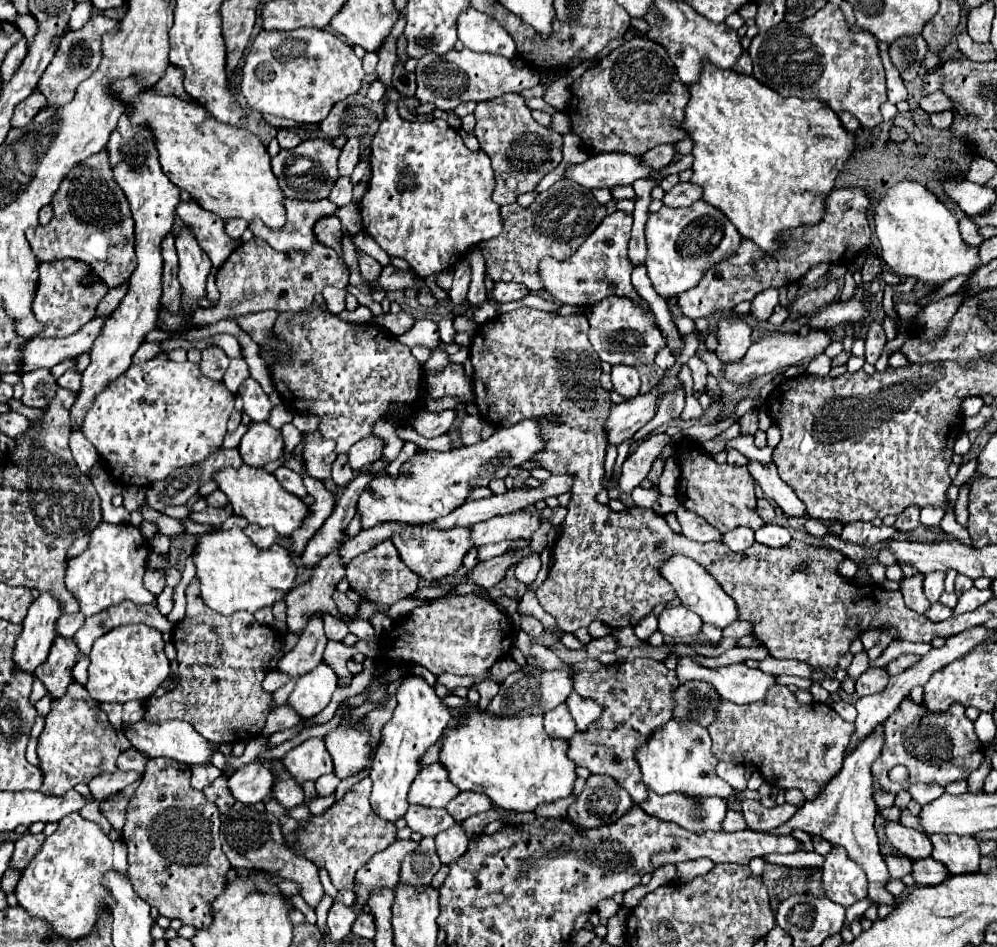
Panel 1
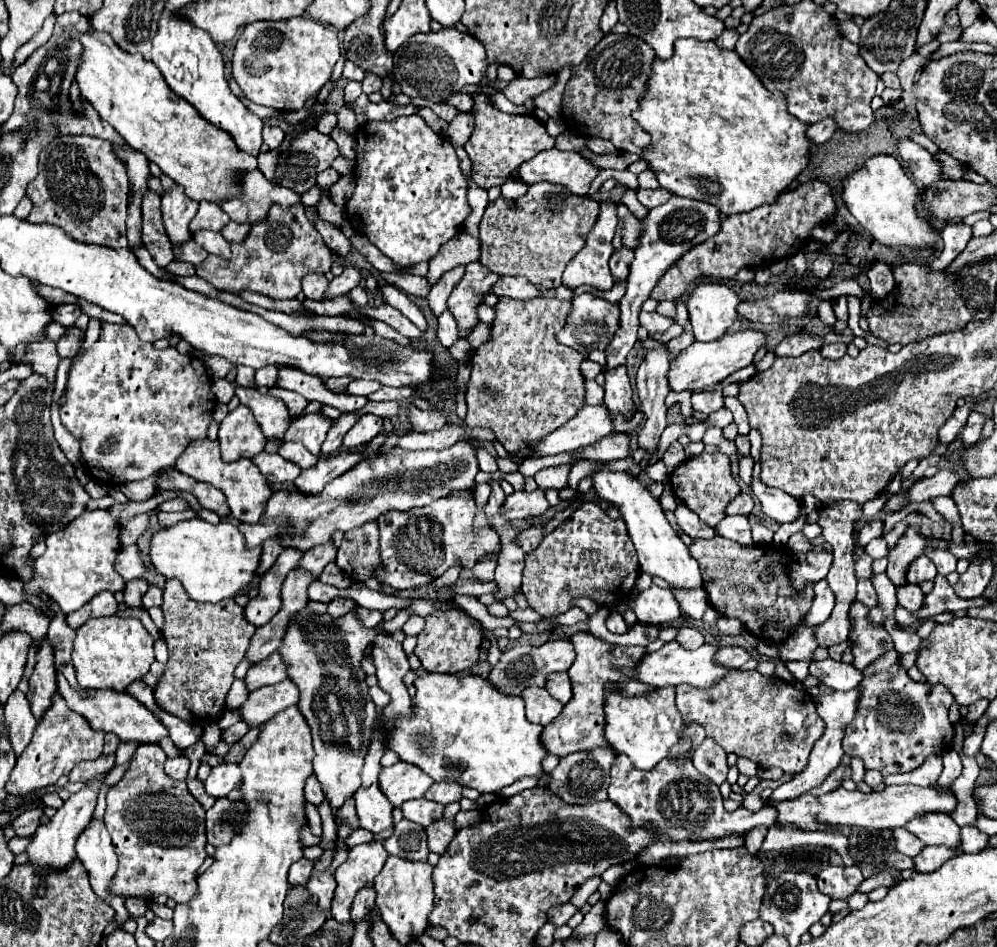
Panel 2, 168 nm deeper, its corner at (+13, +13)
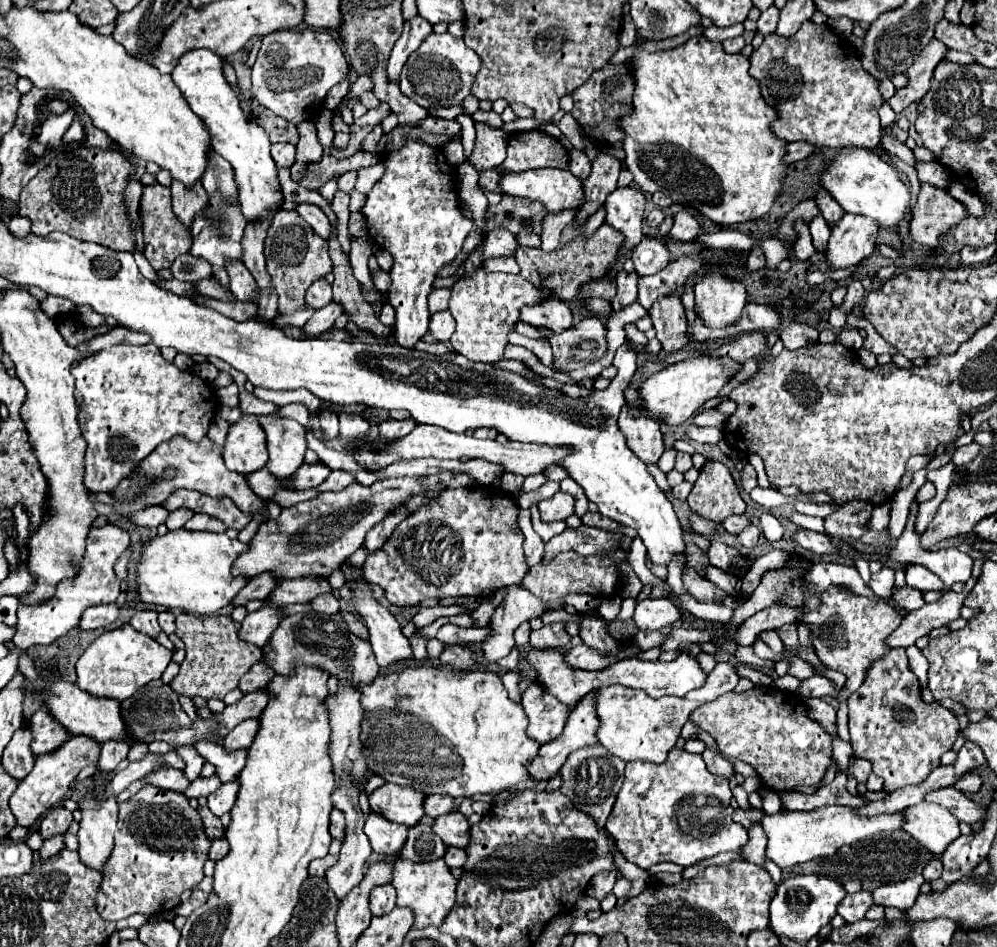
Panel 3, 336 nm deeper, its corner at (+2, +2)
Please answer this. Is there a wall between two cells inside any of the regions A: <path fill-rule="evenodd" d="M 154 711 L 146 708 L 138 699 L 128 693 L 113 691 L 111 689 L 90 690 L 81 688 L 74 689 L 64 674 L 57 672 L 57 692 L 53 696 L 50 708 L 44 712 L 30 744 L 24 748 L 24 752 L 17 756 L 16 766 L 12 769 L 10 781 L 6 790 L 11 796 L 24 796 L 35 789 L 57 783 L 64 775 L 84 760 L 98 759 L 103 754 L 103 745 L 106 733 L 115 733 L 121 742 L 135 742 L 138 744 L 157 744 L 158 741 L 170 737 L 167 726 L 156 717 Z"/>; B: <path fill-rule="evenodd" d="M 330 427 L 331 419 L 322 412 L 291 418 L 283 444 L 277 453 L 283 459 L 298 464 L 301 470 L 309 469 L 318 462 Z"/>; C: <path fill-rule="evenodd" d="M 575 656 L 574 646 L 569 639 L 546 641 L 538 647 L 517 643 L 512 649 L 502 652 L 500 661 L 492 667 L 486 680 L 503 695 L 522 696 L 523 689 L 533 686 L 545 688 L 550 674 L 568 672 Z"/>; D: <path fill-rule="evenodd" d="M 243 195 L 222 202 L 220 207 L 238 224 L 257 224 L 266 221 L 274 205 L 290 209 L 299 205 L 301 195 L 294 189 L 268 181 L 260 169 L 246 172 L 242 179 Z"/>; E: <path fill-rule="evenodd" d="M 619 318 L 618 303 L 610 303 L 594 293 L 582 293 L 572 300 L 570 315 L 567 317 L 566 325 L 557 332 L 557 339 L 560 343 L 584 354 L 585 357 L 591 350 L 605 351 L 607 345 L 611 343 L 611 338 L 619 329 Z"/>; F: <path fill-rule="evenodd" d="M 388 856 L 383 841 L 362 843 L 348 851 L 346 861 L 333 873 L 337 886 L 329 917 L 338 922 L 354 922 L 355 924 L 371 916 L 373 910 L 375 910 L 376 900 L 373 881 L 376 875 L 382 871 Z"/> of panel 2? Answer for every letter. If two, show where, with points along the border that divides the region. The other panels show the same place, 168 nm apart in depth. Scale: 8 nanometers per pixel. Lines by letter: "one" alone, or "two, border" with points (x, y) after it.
A: two, border (57, 691), (71, 710), (79, 713), (94, 728), (106, 732)
B: two, border (283, 442), (301, 442), (318, 457)
C: one
D: one
E: one
F: two, border (372, 887), (363, 888), (354, 897), (349, 907), (351, 921)

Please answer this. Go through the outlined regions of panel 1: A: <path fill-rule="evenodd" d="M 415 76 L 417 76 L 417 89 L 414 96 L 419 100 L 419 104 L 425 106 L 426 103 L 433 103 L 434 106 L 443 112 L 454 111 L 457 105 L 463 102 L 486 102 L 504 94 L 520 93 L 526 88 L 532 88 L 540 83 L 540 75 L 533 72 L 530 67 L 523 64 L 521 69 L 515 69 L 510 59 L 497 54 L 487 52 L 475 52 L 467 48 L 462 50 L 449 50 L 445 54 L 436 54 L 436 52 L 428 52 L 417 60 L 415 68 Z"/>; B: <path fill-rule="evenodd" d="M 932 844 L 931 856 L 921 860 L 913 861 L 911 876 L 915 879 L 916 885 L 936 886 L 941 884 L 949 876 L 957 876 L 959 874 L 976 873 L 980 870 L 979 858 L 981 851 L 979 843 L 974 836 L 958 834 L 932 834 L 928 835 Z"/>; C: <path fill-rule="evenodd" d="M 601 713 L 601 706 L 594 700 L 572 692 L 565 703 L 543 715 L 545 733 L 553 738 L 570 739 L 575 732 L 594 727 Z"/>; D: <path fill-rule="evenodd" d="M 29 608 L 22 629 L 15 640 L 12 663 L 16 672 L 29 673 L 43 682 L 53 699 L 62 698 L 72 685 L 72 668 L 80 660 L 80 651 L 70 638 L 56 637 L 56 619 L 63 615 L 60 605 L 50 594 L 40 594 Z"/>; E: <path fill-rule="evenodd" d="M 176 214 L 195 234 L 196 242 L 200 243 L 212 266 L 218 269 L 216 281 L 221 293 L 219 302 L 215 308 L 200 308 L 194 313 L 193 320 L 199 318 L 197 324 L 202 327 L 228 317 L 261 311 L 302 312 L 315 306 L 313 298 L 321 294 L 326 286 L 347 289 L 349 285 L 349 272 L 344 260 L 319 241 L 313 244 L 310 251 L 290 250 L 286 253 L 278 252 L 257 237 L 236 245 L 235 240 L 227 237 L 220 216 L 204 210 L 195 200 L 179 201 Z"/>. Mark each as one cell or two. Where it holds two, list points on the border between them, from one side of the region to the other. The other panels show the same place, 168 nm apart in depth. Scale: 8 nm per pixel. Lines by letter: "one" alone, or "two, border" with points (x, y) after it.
A: one
B: two, border (931, 857), (940, 861), (947, 868), (950, 875)
C: two, border (565, 703), (571, 717), (578, 730)
D: two, border (55, 636), (48, 650), (46, 660), (34, 671), (34, 675)
E: two, border (236, 245), (227, 257), (218, 269)

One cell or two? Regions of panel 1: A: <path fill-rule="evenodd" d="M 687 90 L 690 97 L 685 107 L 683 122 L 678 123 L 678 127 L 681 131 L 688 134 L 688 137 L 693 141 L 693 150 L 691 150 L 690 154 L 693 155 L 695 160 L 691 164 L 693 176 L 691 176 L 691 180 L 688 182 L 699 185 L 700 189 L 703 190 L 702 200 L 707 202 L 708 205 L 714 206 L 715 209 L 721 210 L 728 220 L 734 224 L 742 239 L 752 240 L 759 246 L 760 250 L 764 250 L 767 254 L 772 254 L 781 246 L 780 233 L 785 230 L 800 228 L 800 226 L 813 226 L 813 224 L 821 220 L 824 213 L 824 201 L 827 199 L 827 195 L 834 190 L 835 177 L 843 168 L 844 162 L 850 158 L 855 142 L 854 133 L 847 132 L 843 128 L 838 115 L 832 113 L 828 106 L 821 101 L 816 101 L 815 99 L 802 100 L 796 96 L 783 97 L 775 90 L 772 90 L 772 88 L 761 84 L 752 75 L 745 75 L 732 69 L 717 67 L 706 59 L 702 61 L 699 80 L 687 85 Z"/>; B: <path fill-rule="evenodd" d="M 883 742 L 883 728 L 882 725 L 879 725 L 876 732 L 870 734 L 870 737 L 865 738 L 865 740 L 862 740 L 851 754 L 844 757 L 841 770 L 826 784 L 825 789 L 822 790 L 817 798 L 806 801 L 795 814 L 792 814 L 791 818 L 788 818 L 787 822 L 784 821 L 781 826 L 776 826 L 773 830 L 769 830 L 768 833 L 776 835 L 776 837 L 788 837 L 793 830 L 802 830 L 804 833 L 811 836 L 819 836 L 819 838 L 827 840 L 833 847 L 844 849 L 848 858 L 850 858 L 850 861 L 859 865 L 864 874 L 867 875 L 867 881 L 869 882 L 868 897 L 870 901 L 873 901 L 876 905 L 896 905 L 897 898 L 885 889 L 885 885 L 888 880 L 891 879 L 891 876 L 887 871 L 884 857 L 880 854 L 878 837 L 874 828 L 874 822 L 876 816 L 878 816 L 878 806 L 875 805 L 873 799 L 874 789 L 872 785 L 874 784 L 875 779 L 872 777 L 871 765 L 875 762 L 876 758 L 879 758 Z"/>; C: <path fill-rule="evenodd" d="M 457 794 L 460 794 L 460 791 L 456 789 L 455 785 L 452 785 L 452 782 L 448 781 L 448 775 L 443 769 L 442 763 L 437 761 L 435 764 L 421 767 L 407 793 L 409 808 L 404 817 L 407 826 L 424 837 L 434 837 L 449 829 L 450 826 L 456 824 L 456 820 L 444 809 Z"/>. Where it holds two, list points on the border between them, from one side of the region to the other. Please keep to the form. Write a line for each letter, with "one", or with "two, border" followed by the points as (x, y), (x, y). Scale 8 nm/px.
A: one
B: one
C: two, border (409, 805), (417, 804), (443, 809)

